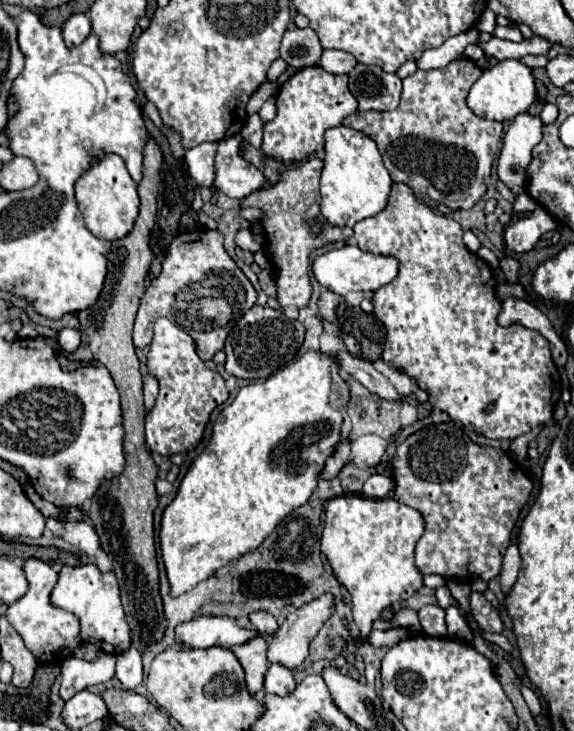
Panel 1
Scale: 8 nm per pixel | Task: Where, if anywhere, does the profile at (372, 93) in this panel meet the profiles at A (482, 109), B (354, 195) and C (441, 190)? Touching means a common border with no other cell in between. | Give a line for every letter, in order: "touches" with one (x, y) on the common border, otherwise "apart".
A: apart
B: apart
C: touches (387, 110)

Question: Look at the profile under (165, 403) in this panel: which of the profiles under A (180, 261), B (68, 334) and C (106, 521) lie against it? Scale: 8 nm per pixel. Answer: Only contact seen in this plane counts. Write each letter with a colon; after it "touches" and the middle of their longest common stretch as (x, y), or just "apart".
A: touches (183, 331)
B: apart
C: touches (144, 433)

